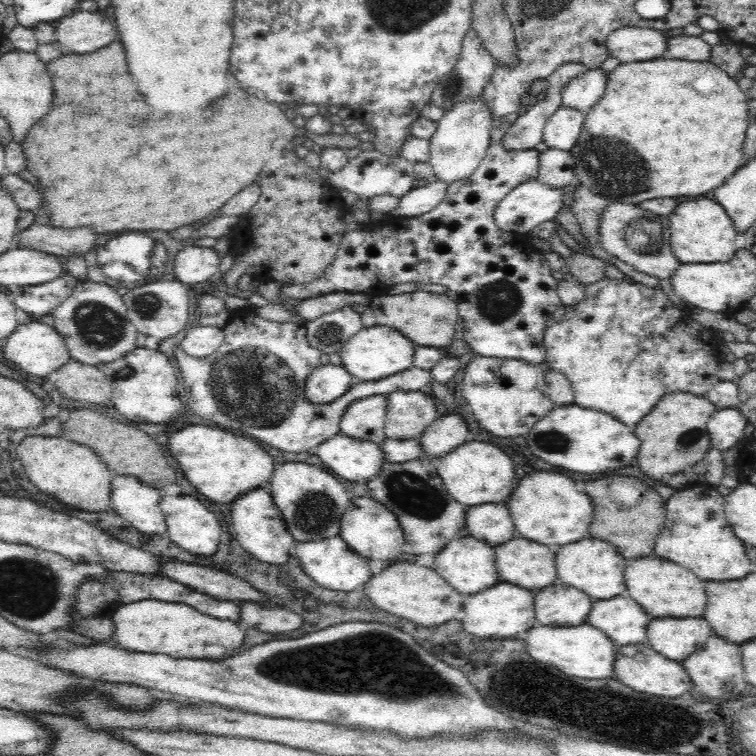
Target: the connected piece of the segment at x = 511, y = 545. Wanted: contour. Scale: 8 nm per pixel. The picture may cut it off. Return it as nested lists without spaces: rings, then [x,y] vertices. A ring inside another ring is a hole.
[[[514,538],[494,548],[496,570],[500,580],[522,586],[526,590],[540,590],[556,578],[554,556],[548,546],[526,538]]]

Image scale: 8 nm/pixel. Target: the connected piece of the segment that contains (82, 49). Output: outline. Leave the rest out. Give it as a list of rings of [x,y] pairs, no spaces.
[[[78,9],[55,22],[57,41],[74,54],[96,52],[118,38],[115,21],[98,13]]]

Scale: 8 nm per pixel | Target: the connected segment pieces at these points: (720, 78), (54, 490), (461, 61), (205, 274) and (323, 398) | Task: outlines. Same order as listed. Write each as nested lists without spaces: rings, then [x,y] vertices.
[[[660,57],[644,62],[618,65],[607,74],[604,94],[585,115],[585,124],[578,140],[576,140],[576,144],[570,151],[574,157],[576,182],[580,182],[583,187],[588,187],[588,190],[607,198],[610,203],[621,202],[635,205],[644,202],[644,200],[698,196],[698,194],[704,194],[712,188],[722,186],[722,182],[730,174],[734,174],[738,170],[738,166],[742,164],[742,142],[744,142],[744,134],[746,134],[746,126],[748,126],[748,105],[744,94],[745,92],[738,90],[738,84],[734,82],[732,77],[728,77],[725,71],[713,65],[710,61],[690,62]]]
[[[26,436],[26,440],[21,442],[17,448],[16,460],[22,464],[26,478],[37,490],[54,496],[62,504],[70,504],[86,512],[100,512],[111,508],[113,475],[90,448],[68,442],[64,440],[64,436]]]
[[[474,29],[468,30],[462,41],[461,53],[456,66],[453,70],[437,83],[437,88],[431,94],[430,102],[434,106],[441,108],[443,112],[451,109],[457,102],[472,99],[475,101],[482,96],[485,86],[491,81],[494,69],[497,64],[494,62],[492,55],[484,49],[482,41],[476,35]]]
[[[186,245],[176,256],[174,274],[182,284],[201,284],[218,272],[220,257],[210,247]]]
[[[326,363],[309,374],[305,383],[305,398],[315,405],[334,402],[349,390],[350,378],[344,367]]]

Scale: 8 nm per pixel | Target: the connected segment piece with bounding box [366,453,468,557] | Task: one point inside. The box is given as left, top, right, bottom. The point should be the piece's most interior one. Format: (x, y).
(429, 517)

